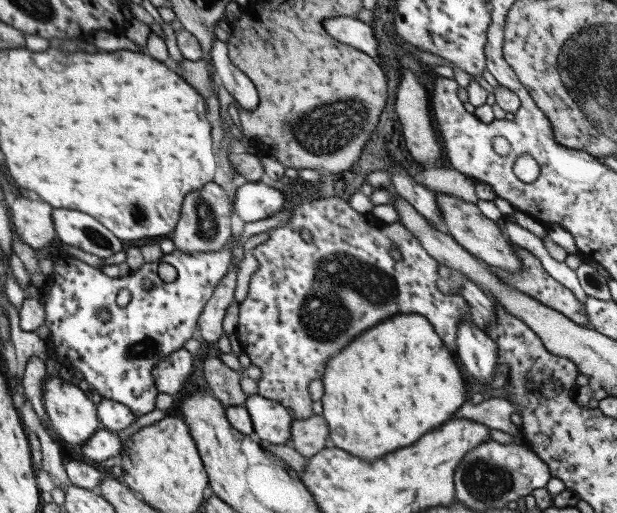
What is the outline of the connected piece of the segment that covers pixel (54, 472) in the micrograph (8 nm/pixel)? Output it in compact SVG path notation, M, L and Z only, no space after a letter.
M23 396L23 402L19 406L19 420L37 436L39 440L39 450L41 450L41 468L47 472L47 476L55 482L55 486L59 486L61 490L69 484L67 476L65 476L65 466L61 464L61 456L59 456L59 444L51 440L51 436L45 432L41 420L37 420L31 402Z

